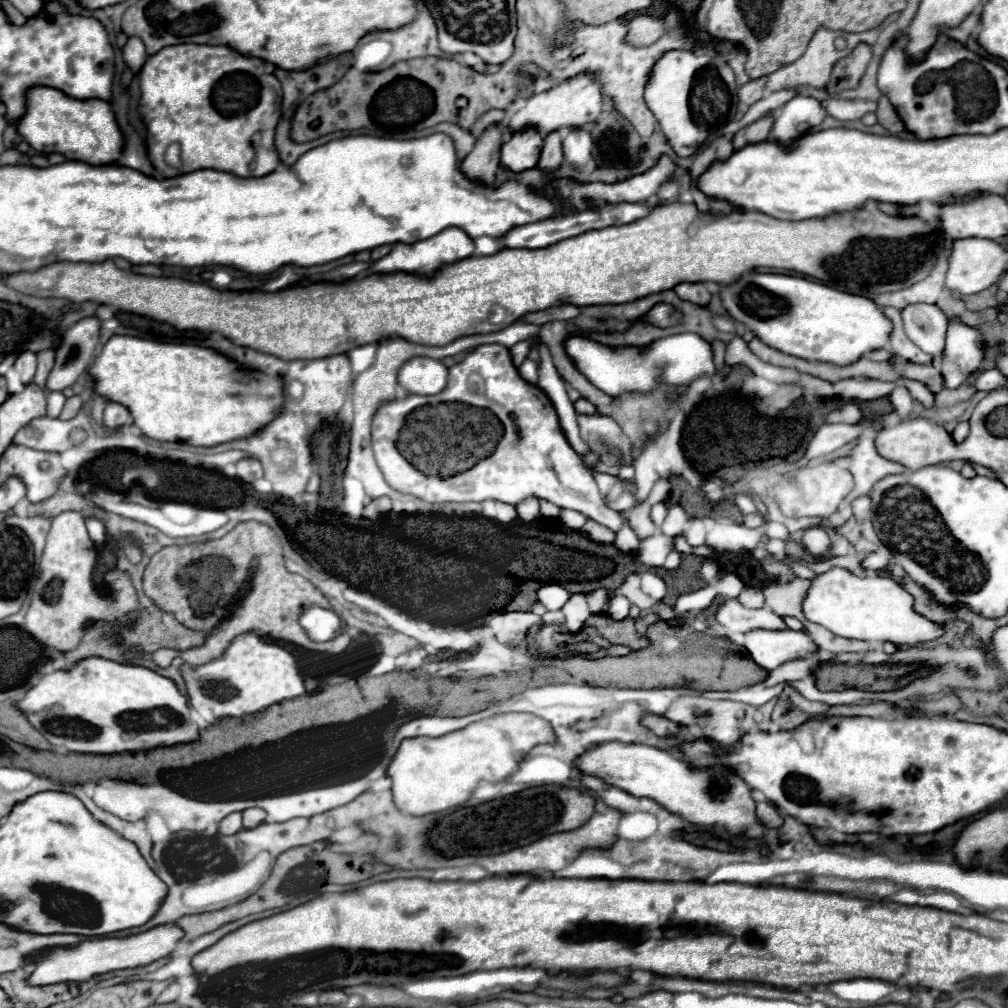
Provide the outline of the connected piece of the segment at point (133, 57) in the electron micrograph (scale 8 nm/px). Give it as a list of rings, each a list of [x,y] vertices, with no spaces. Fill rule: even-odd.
[[[128,37],[126,45],[124,45],[124,61],[132,71],[140,71],[144,61],[146,61],[146,51],[144,51],[144,43],[140,37]]]

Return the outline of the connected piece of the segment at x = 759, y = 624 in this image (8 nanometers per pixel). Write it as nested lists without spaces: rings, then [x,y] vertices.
[[[724,599],[714,617],[732,633],[748,633],[752,629],[786,629],[784,621],[770,609],[748,609],[738,599]]]

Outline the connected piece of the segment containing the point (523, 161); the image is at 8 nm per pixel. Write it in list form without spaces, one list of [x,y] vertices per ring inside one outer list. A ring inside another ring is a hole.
[[[524,127],[512,133],[512,137],[502,145],[500,163],[514,173],[534,167],[540,159],[542,141],[544,137],[536,127]]]

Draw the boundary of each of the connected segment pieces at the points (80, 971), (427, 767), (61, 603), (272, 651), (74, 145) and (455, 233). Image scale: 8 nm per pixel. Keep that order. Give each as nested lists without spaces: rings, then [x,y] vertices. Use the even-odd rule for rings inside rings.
[[[160,925],[150,931],[142,931],[130,937],[104,937],[104,939],[90,939],[82,941],[76,947],[70,949],[50,949],[42,953],[36,963],[34,971],[28,979],[32,985],[52,985],[52,983],[68,983],[68,981],[88,981],[94,975],[102,975],[108,971],[118,971],[126,967],[138,967],[138,965],[148,965],[152,961],[158,961],[162,957],[168,957],[178,941],[182,937],[182,929],[176,925]]]
[[[504,713],[500,717],[490,717],[490,719],[470,723],[468,727],[442,737],[402,739],[396,755],[386,767],[386,777],[392,781],[394,805],[408,815],[430,815],[430,813],[450,811],[458,805],[464,805],[480,781],[488,781],[488,783],[504,781],[506,777],[518,771],[520,763],[524,761],[524,755],[534,745],[550,743],[550,741],[554,741],[554,735],[548,723],[530,713]]]
[[[68,511],[52,519],[40,571],[34,583],[30,609],[26,613],[26,631],[46,649],[72,651],[78,647],[86,633],[86,623],[106,621],[110,625],[136,627],[138,621],[138,595],[128,575],[112,577],[106,587],[108,593],[100,593],[92,583],[92,571],[96,563],[96,549],[88,537],[82,515],[68,515]]]
[[[254,631],[238,635],[226,647],[222,657],[206,665],[190,669],[190,665],[184,663],[180,667],[180,675],[186,685],[190,707],[199,713],[196,718],[192,716],[192,721],[201,729],[215,724],[220,717],[252,715],[270,707],[272,703],[306,693],[294,657],[284,647],[260,637]]]
[[[32,87],[26,95],[26,105],[28,111],[16,127],[38,153],[60,153],[66,159],[78,159],[90,165],[108,165],[118,161],[124,137],[108,101],[78,101],[52,87]]]
[[[448,227],[448,229],[440,231],[440,235],[434,235],[432,239],[422,239],[420,243],[412,243],[412,245],[396,243],[386,257],[372,263],[372,271],[374,273],[406,271],[406,273],[416,273],[416,275],[430,275],[440,265],[460,261],[464,257],[470,257],[472,253],[474,253],[474,241],[468,235],[464,235],[464,231],[460,231],[460,227]]]

